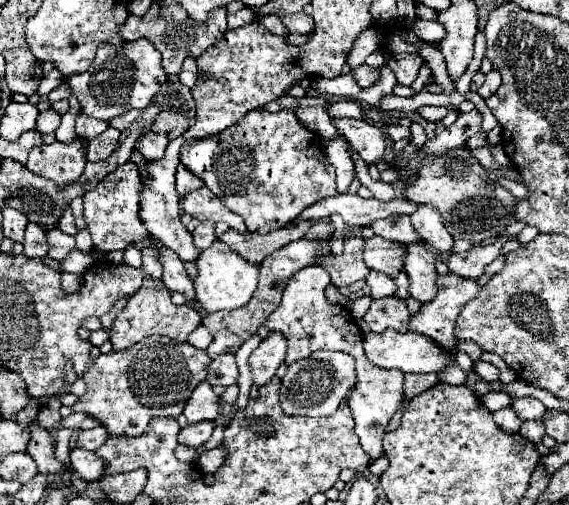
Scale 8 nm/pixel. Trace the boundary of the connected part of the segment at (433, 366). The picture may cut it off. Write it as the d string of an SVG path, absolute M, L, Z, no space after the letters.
M387 329L383 333L367 333L365 335L365 355L383 369L399 369L403 373L437 373L449 365L449 361L455 359L455 355L445 353L441 347L435 347L431 339L419 335L419 333L397 333L393 329Z

